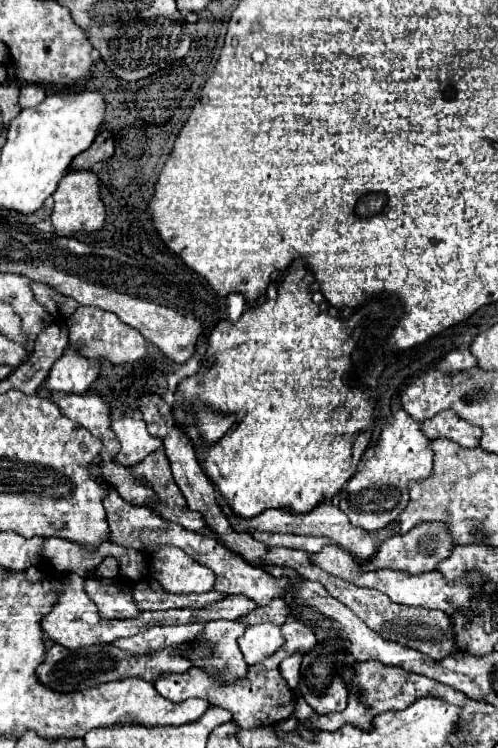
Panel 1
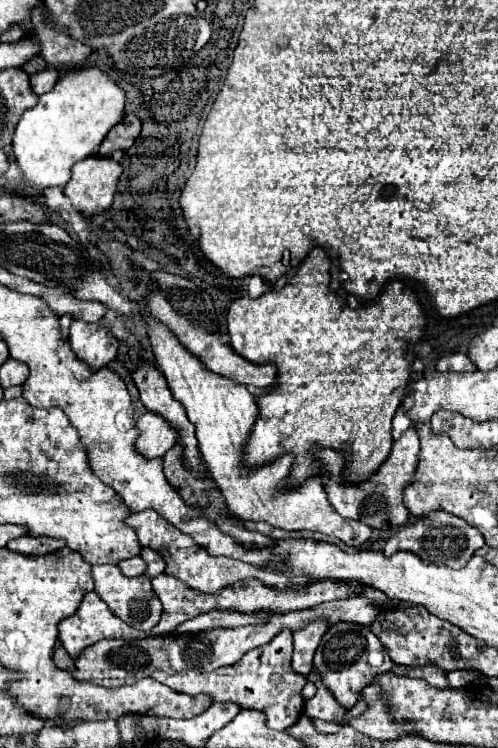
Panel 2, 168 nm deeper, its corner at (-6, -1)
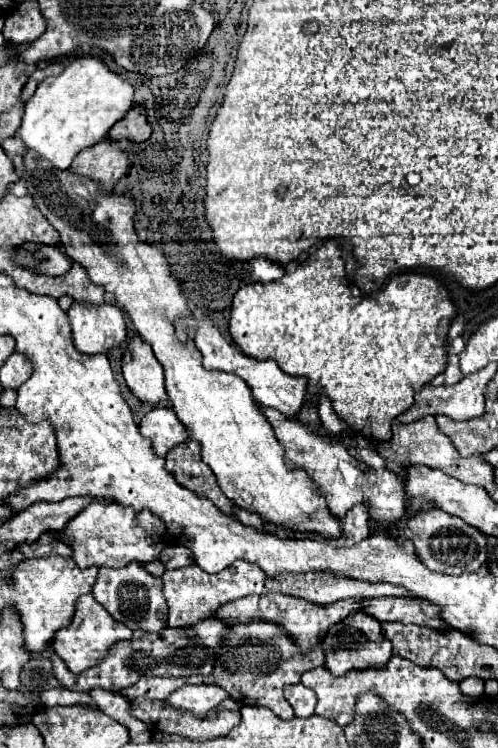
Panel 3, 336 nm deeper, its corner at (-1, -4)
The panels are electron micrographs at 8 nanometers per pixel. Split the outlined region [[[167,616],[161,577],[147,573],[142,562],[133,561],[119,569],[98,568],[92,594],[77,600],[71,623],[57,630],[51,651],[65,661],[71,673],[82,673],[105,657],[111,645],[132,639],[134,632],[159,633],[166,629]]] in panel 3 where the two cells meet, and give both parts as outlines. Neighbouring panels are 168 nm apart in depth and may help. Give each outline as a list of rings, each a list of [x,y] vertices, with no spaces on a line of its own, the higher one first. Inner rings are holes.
[[[133,561],[119,569],[98,568],[92,594],[115,621],[126,625],[133,633],[159,633],[166,629],[168,606],[162,593],[161,577],[147,573],[142,562]]]
[[[93,594],[82,595],[75,603],[71,623],[55,633],[51,651],[65,661],[65,665],[71,673],[78,674],[93,667],[100,661],[100,658],[105,657],[114,643],[132,639],[132,634],[133,632],[126,625],[115,621],[115,618],[109,615],[108,611],[93,598]]]

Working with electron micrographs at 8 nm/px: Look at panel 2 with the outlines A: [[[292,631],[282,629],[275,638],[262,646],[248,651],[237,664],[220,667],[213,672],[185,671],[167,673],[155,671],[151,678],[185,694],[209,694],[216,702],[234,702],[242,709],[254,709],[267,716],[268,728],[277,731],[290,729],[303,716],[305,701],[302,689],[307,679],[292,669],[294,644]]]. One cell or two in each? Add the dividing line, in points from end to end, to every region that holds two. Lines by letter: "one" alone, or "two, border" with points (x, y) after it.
A: one

